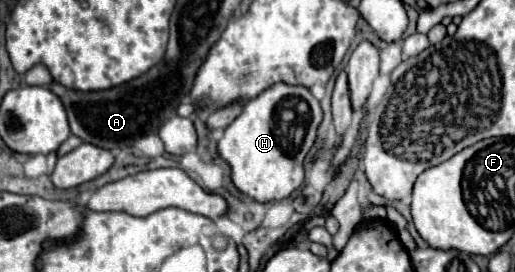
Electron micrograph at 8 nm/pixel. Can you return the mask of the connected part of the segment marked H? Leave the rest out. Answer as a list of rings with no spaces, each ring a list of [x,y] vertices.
[[[273,85],[273,89],[267,89],[265,93],[261,93],[261,97],[255,97],[253,101],[247,101],[243,105],[241,115],[225,129],[225,135],[217,145],[217,153],[229,163],[231,181],[243,195],[251,197],[257,203],[281,201],[287,199],[297,187],[301,187],[305,179],[303,161],[317,141],[317,129],[321,121],[323,111],[309,89],[301,85]]]

